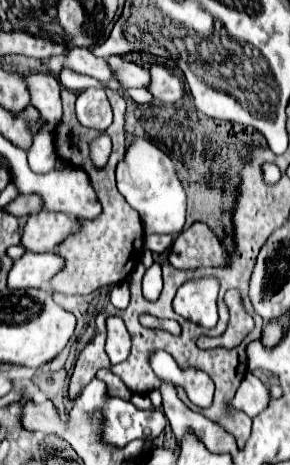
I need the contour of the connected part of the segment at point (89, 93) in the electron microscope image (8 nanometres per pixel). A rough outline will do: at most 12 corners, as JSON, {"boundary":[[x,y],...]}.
{"boundary":[[84,89],[76,99],[80,125],[104,133],[112,109],[104,89]]}

